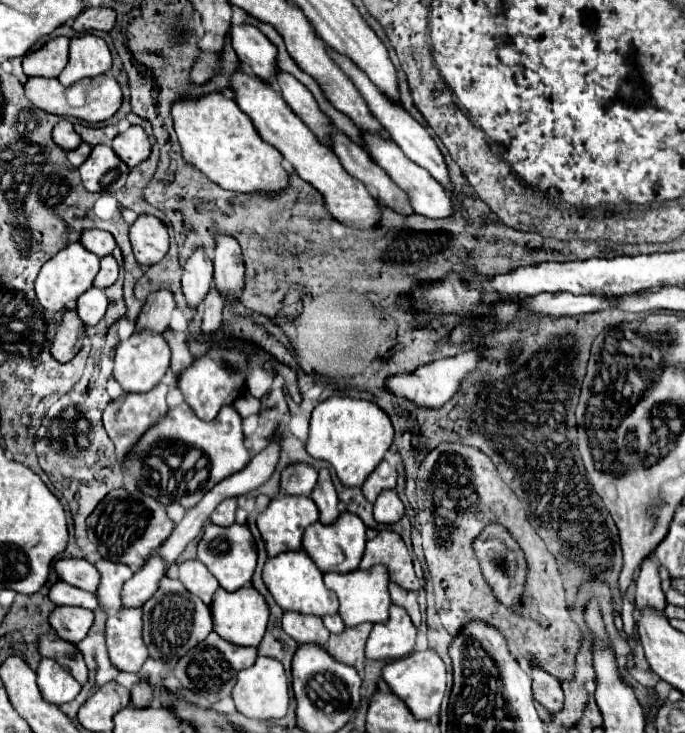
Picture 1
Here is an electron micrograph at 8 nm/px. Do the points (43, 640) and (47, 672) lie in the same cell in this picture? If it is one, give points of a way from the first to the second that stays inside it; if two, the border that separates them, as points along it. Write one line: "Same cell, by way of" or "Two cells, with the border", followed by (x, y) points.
Two cells, with the border (40, 658), (54, 659), (58, 665), (67, 669), (76, 678), (76, 681), (81, 683), (81, 686)

